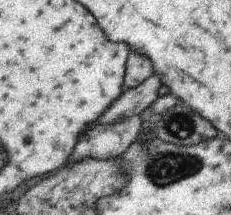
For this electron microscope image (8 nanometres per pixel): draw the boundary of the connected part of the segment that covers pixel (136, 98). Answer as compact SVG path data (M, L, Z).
M157 75L147 77L135 89L123 91L112 105L100 115L96 123L106 124L131 114L138 115L155 100L159 87L161 87L161 81Z

